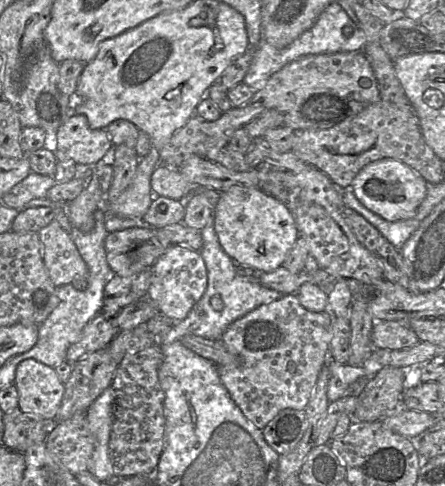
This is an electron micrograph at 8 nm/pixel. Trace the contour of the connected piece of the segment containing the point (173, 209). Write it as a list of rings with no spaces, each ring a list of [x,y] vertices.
[[[154,195],[142,222],[149,227],[161,229],[167,225],[183,222],[185,200]]]

